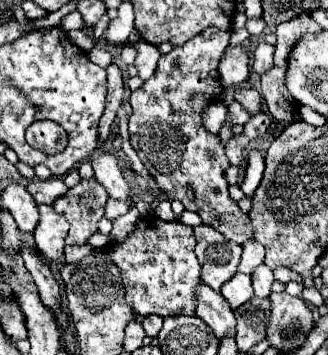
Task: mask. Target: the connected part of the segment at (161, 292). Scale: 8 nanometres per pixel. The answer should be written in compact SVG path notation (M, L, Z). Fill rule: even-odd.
M143 217L123 243L109 247L109 255L123 275L125 299L137 315L195 315L193 291L201 283L201 267L193 249L193 227L177 219L163 221L159 217Z

